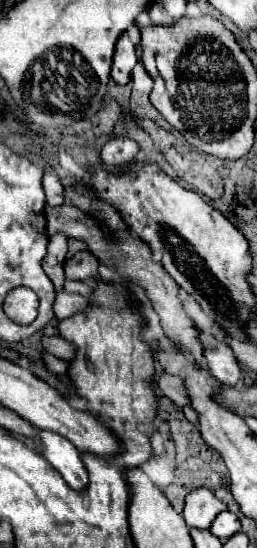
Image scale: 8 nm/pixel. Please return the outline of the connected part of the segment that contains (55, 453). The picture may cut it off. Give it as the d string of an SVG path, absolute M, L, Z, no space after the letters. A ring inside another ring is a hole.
M39 431L41 455L63 475L69 487L87 487L87 471L79 459L79 451L61 435L53 431Z

